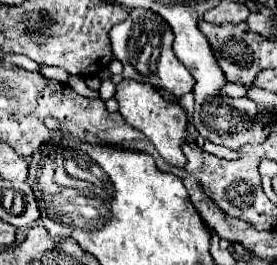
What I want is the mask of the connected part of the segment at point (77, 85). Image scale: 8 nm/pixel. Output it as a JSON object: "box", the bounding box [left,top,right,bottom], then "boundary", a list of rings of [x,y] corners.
{"box":[70,76,98,98],"boundary":[[[72,76],[70,88],[72,88],[74,92],[78,92],[80,96],[86,96],[86,98],[98,98],[98,92],[96,92],[96,90],[90,90],[90,88],[84,84],[84,80],[78,78],[78,76]]]}

